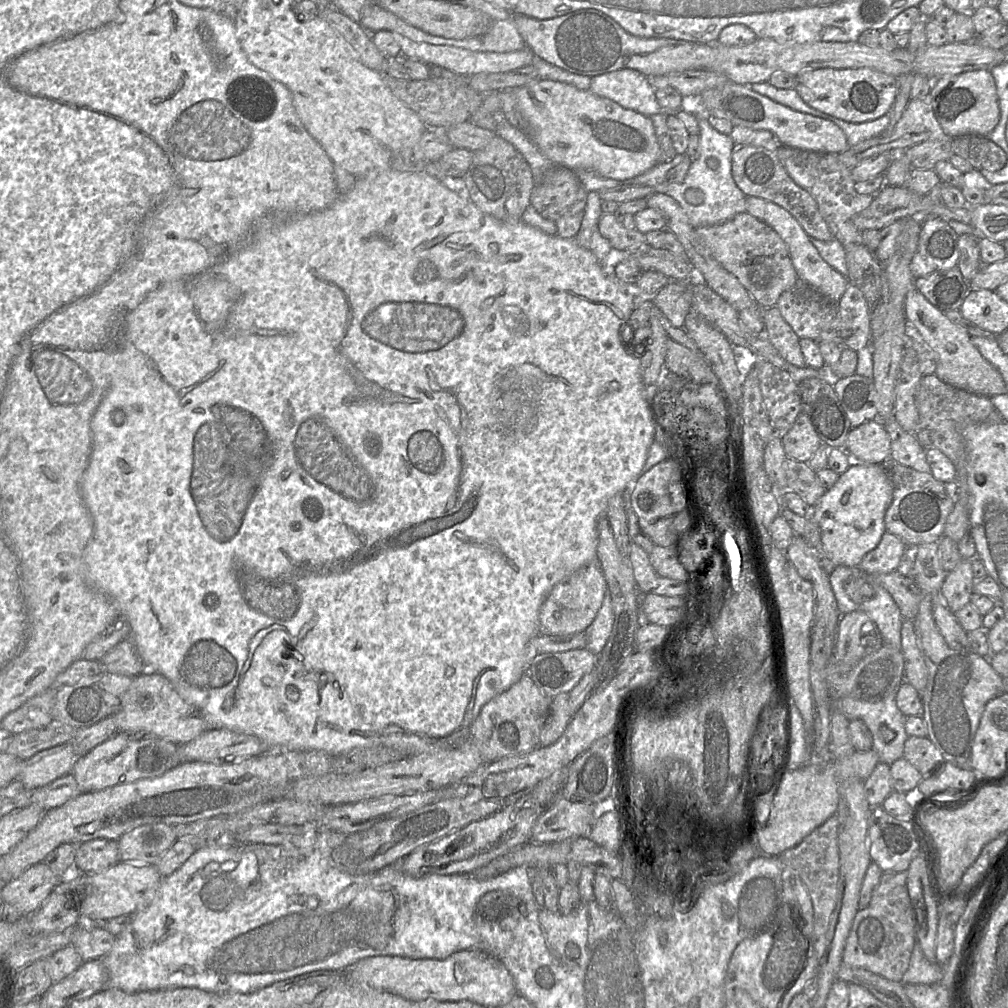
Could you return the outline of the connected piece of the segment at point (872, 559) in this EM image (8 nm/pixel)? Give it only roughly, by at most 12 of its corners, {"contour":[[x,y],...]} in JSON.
{"contour":[[886,531],[858,567],[867,575],[896,571],[906,543]]}

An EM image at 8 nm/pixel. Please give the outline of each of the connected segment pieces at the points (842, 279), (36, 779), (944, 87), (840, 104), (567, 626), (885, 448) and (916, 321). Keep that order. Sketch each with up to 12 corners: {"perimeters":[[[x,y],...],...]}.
{"perimeters":[[[746,196],[746,211],[788,247],[798,279],[840,300],[848,278],[787,210]],[[70,742],[23,762],[18,779],[35,790],[71,773]],[[987,69],[932,80],[928,101],[950,138],[999,122]],[[871,68],[797,75],[809,106],[851,123],[890,112],[898,77]],[[597,561],[558,583],[539,635],[583,633],[607,590]],[[883,422],[852,428],[845,451],[853,461],[881,464],[891,457]],[[915,287],[905,316],[938,354],[935,374],[987,397],[1002,375]]]}

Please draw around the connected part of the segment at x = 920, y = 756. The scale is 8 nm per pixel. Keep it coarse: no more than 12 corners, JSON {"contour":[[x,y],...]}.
{"contour":[[909,736],[903,758],[923,777],[946,760],[928,737]]}

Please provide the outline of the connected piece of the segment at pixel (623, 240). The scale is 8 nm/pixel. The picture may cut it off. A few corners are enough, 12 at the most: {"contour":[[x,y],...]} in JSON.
{"contour":[[602,213],[598,228],[613,249],[636,250],[645,234]]}

